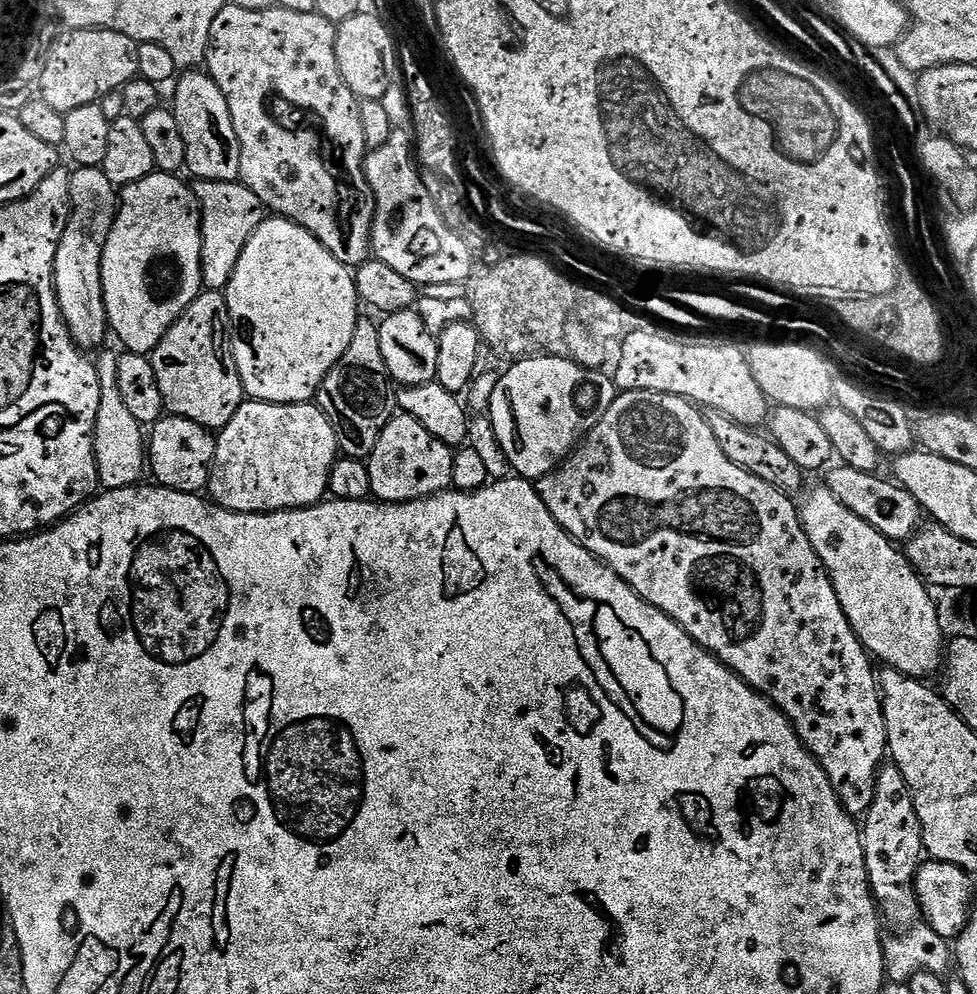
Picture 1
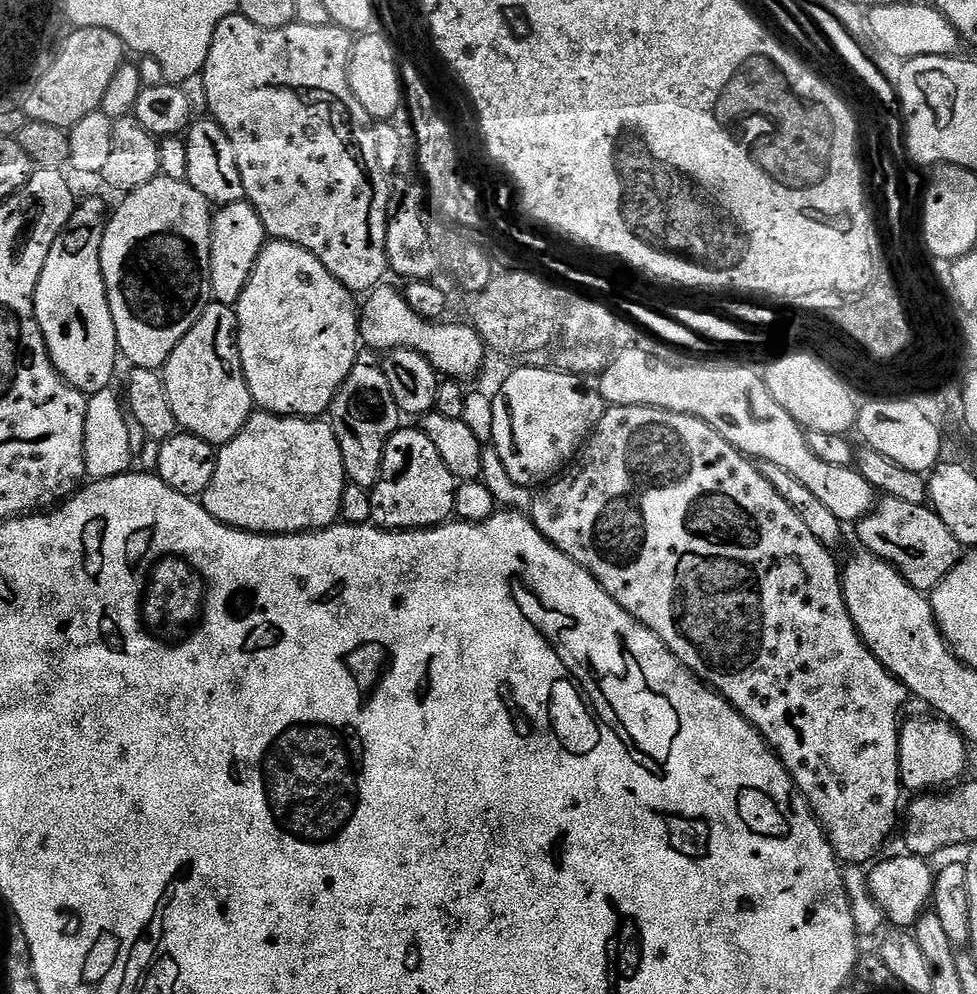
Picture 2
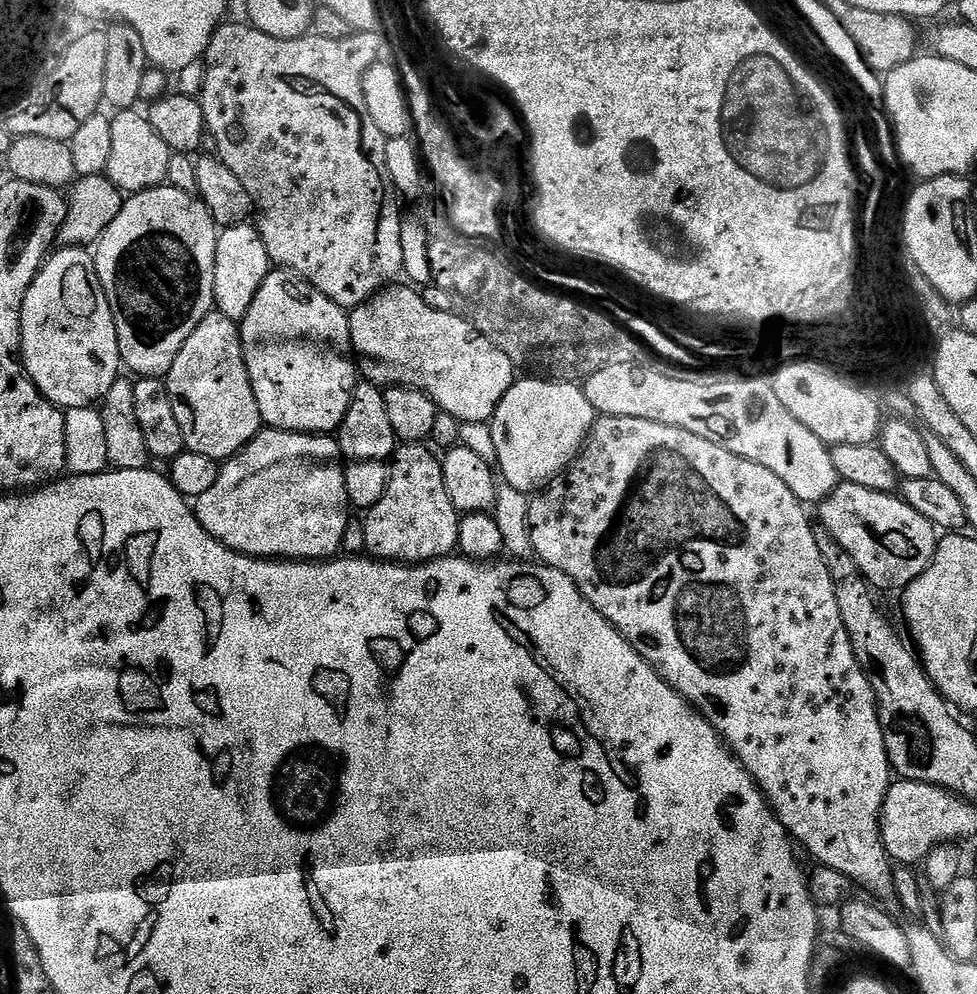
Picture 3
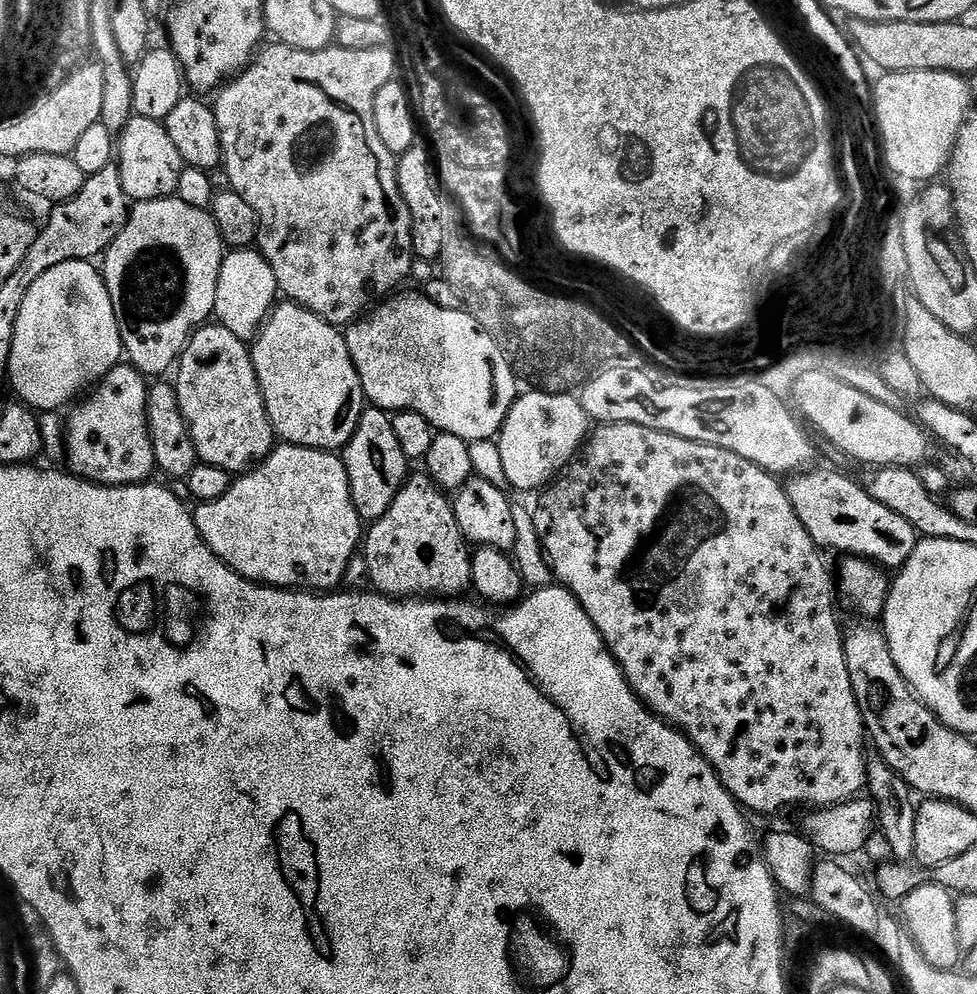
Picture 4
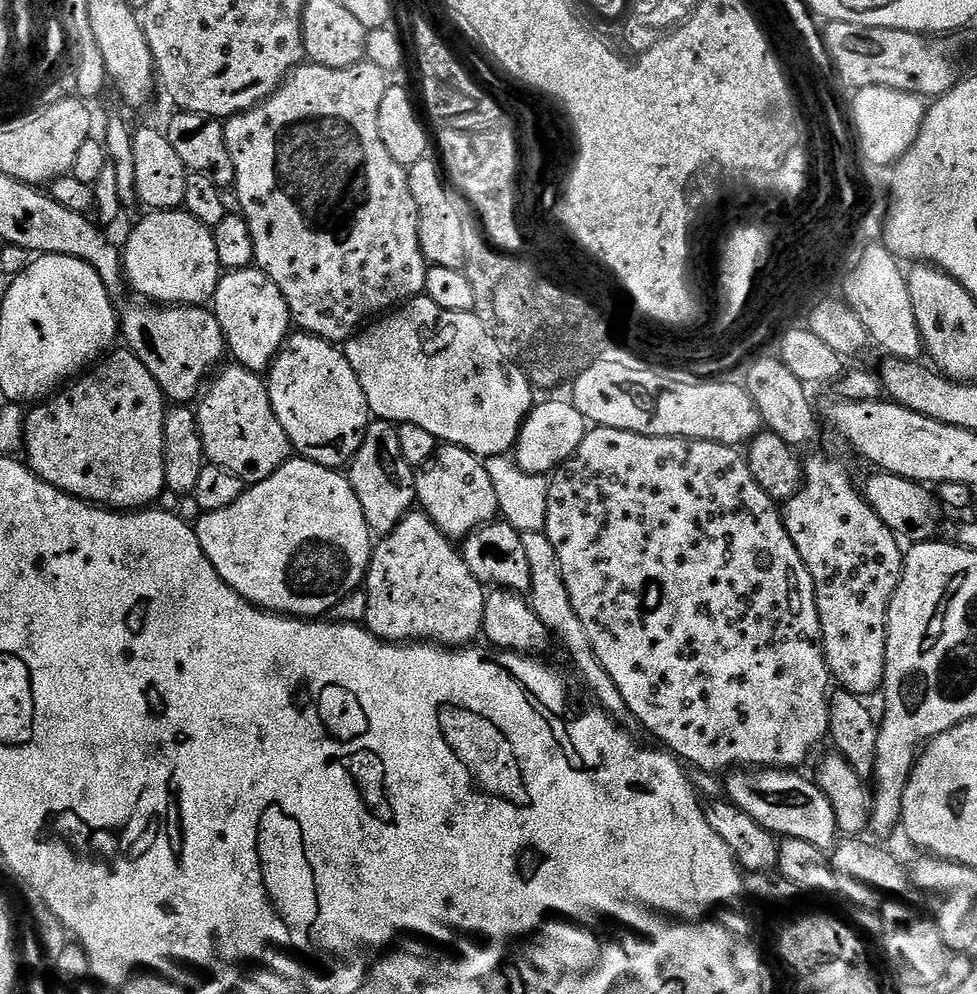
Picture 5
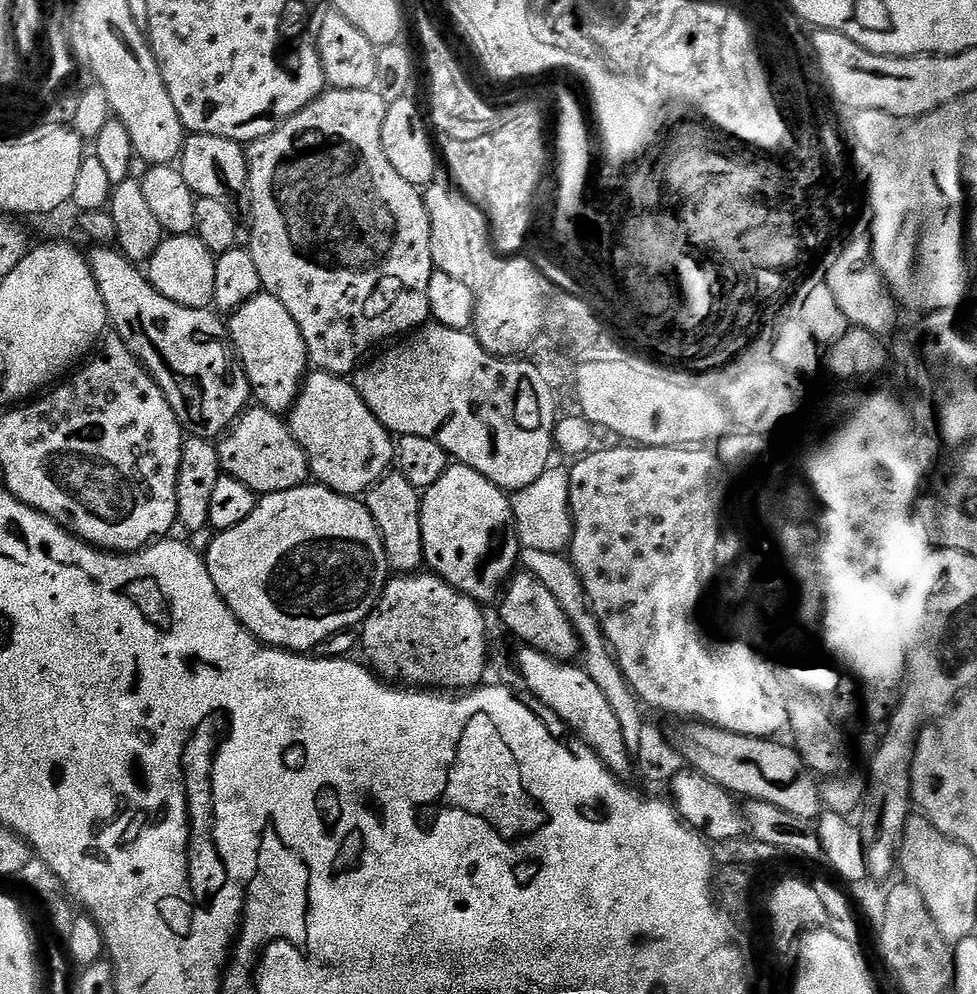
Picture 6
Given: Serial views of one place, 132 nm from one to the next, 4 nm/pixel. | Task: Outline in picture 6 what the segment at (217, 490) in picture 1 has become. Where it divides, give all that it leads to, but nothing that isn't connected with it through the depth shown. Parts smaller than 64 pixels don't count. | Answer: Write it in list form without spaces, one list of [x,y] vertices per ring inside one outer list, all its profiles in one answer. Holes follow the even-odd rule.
[[[305,482],[294,488],[286,488],[281,492],[270,492],[261,495],[256,501],[255,510],[246,519],[233,528],[217,531],[215,535],[216,537],[208,544],[206,563],[217,594],[228,603],[228,608],[234,613],[236,619],[257,640],[267,642],[280,650],[312,650],[315,649],[312,648],[315,644],[322,643],[327,636],[332,636],[335,632],[350,627],[351,624],[359,625],[365,615],[371,612],[372,599],[379,597],[380,593],[384,591],[384,585],[390,579],[390,561],[380,537],[380,530],[376,527],[372,515],[368,513],[367,503],[360,498],[344,496],[340,492],[334,491],[333,488],[324,487],[319,482]]]

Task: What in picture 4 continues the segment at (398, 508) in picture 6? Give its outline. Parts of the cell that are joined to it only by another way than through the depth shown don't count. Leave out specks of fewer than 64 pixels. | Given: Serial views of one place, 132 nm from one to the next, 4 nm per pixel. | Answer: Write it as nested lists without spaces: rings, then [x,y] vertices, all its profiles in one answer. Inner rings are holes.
[[[365,407],[363,414],[358,418],[356,433],[342,449],[342,459],[350,482],[352,501],[361,521],[380,520],[382,514],[390,510],[390,502],[394,502],[394,498],[402,490],[404,481],[410,475],[410,469],[408,469],[410,461],[406,454],[402,454],[402,446],[398,446],[392,416],[382,408]]]

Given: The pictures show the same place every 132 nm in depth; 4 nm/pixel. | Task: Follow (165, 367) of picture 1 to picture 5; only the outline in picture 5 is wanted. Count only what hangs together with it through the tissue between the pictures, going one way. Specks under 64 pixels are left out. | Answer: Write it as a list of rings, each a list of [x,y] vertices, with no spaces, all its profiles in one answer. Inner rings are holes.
[[[231,367],[215,377],[216,385],[209,390],[204,401],[199,401],[199,411],[208,412],[208,424],[206,420],[200,429],[200,437],[204,443],[205,457],[211,463],[238,474],[238,478],[254,485],[270,478],[270,474],[274,474],[274,470],[282,467],[293,455],[294,449],[288,441],[286,430],[282,430],[278,418],[272,415],[267,383],[260,381],[259,384],[256,381],[259,379],[246,368]],[[228,404],[232,405],[228,408]],[[227,412],[236,416],[229,424]]]

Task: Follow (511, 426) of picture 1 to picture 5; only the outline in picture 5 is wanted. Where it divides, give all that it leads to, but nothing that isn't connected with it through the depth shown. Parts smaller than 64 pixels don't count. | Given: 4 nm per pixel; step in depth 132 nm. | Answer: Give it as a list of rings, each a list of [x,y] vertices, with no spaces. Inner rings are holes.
[[[564,400],[537,403],[528,413],[524,425],[520,428],[520,436],[516,439],[515,467],[535,476],[551,474],[576,453],[578,446],[582,446],[582,438],[590,431],[589,421],[585,420],[575,404]]]

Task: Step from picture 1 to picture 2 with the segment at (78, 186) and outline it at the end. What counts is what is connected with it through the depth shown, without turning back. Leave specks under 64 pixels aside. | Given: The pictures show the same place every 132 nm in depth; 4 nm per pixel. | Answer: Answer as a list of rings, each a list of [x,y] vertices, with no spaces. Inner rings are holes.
[[[81,199],[64,228],[64,233],[60,235],[58,242],[54,242],[54,246],[50,246],[50,258],[46,258],[46,266],[42,266],[42,274],[36,287],[36,317],[50,358],[60,377],[85,394],[101,392],[103,388],[109,387],[113,383],[112,375],[116,372],[116,360],[118,361],[114,318],[110,314],[108,291],[100,265],[102,238],[109,219],[110,208],[102,201]]]

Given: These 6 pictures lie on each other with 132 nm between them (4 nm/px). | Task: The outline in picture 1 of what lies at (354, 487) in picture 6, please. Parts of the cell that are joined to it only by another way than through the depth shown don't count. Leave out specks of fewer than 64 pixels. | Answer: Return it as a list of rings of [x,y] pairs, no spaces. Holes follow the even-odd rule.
[[[273,215],[271,218],[265,218],[262,226],[258,226],[258,230],[254,230],[250,242],[246,242],[246,250],[242,250],[242,258],[238,258],[238,266],[234,266],[234,274],[226,289],[226,299],[228,318],[234,329],[232,353],[234,362],[238,366],[238,374],[242,378],[244,395],[271,404],[306,404],[315,401],[326,374],[330,374],[334,362],[338,362],[338,358],[342,358],[342,354],[346,354],[346,346],[350,346],[350,338],[354,338],[356,322],[362,316],[362,312],[360,312],[362,301],[356,289],[356,277],[353,269],[347,264],[338,262],[338,258],[334,258],[334,254],[330,254],[330,250],[326,250],[326,246],[322,246],[322,242],[318,242],[318,238],[314,234],[310,234],[310,230],[306,230],[301,224],[295,224],[287,216]]]

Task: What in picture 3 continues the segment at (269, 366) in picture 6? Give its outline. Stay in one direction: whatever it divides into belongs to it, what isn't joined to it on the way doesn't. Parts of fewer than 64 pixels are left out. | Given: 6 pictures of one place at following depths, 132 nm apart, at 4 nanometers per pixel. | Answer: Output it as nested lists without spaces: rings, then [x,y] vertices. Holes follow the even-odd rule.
[[[246,223],[223,229],[218,238],[214,262],[215,311],[226,314],[226,318],[231,320],[244,321],[258,290],[262,290],[262,282],[266,282],[269,271],[268,251],[260,237],[259,227]]]

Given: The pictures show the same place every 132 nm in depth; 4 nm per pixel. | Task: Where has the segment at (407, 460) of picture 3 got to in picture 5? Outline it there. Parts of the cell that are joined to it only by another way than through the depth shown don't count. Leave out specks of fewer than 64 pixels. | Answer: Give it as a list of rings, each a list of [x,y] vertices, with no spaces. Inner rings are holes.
[[[413,510],[372,549],[363,623],[379,640],[468,646],[484,627],[483,586],[461,549],[434,526],[424,511]]]

